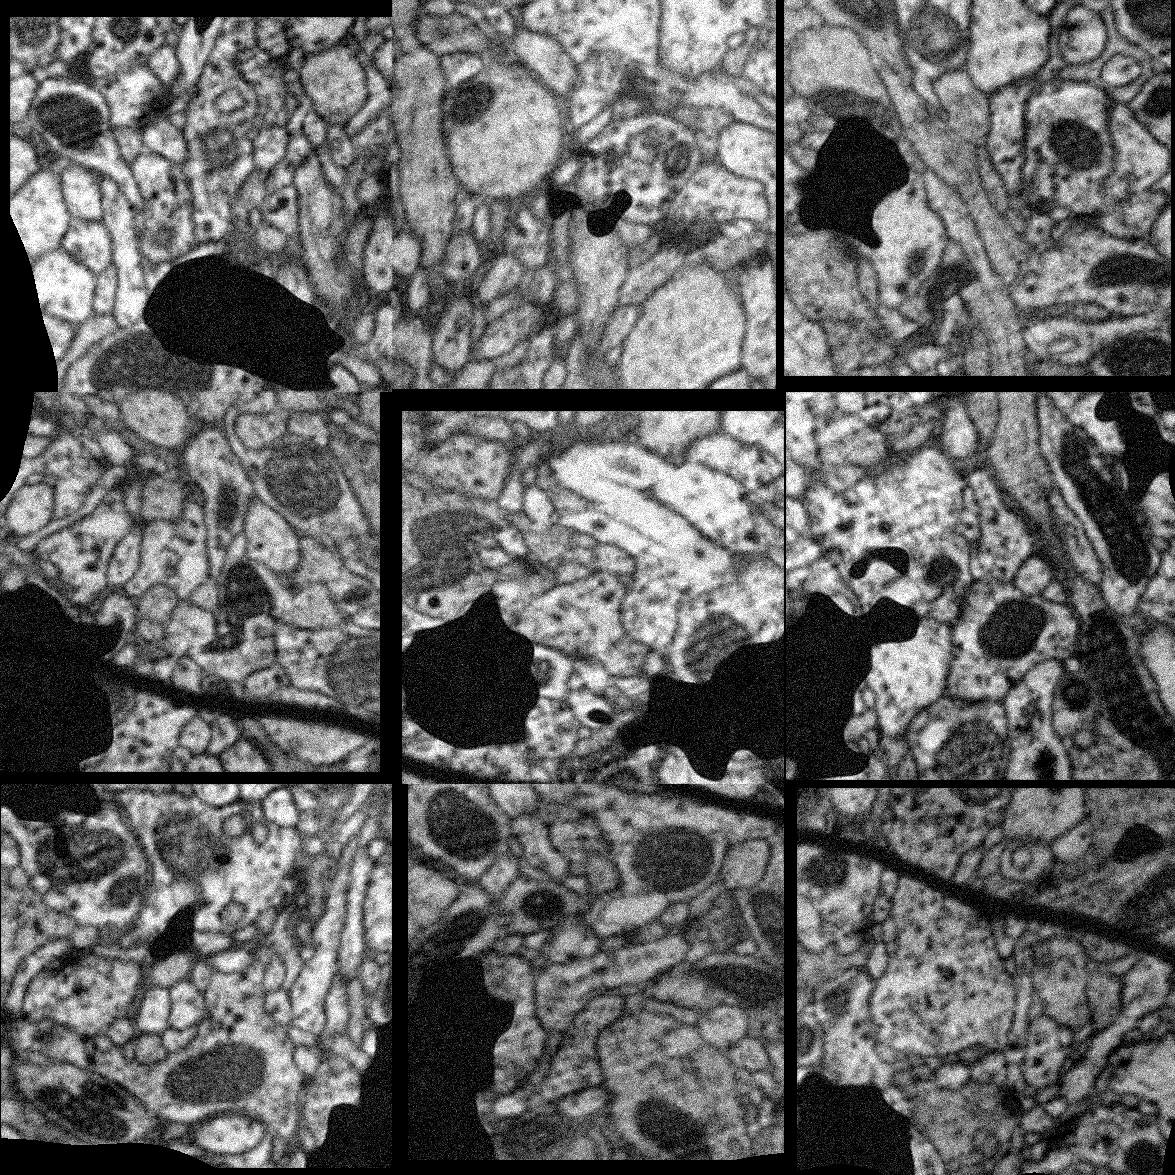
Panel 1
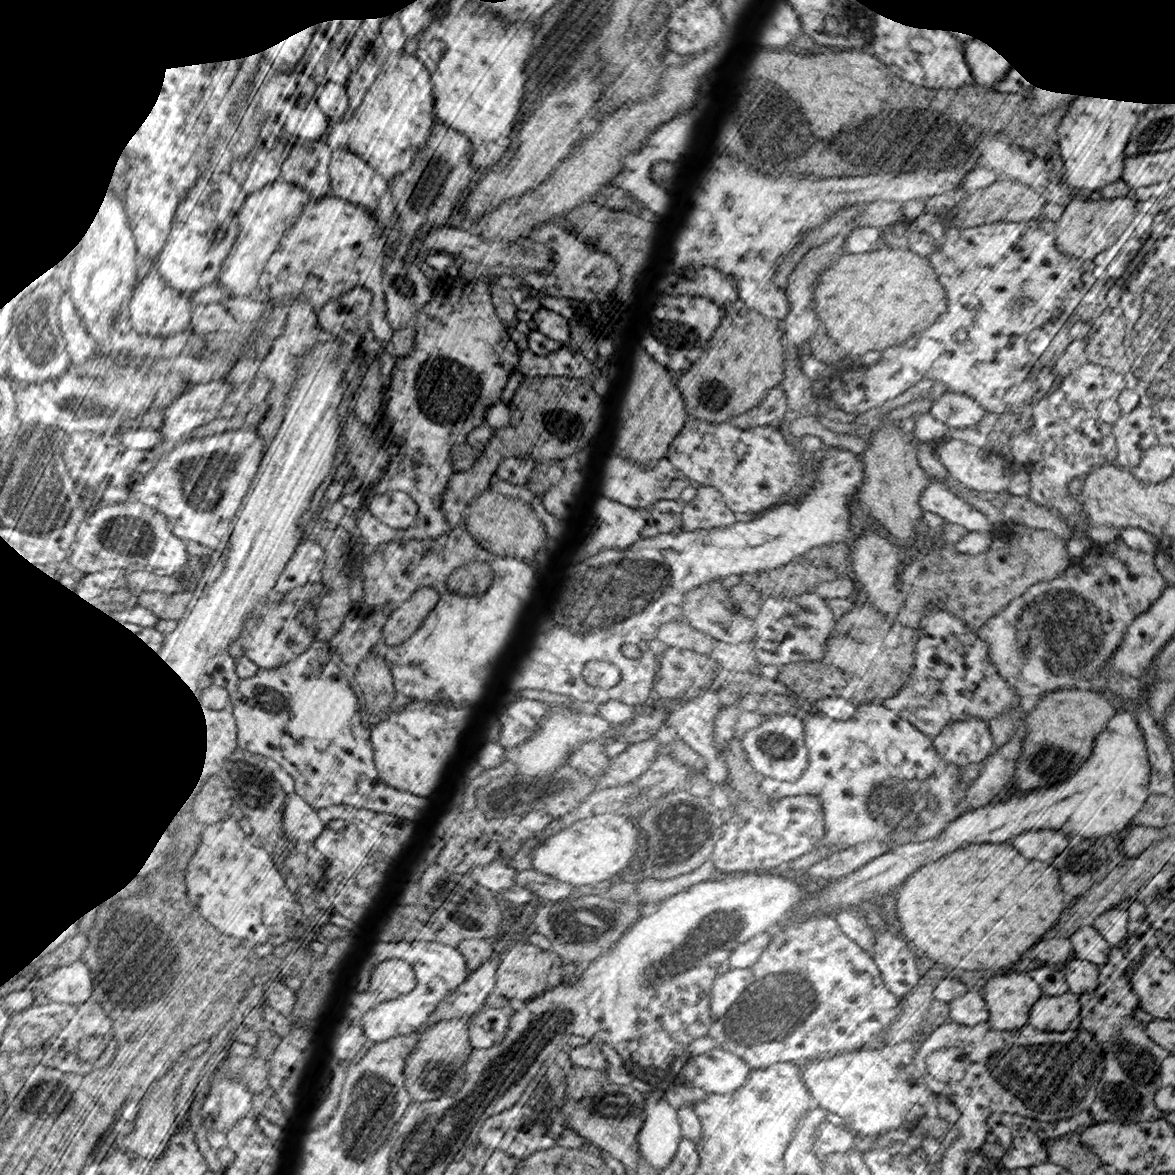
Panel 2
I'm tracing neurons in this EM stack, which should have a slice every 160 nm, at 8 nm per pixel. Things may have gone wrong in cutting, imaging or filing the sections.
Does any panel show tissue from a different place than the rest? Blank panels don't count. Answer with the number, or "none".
none

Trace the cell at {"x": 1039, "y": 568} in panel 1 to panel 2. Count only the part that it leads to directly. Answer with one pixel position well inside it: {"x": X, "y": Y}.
{"x": 275, "y": 636}

